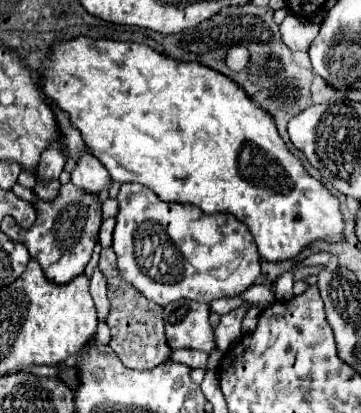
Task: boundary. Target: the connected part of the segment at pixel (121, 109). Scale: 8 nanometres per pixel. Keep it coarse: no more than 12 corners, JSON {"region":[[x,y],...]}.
{"region":[[56,42],[44,96],[112,180],[234,214],[260,256],[334,198],[228,76]]}

